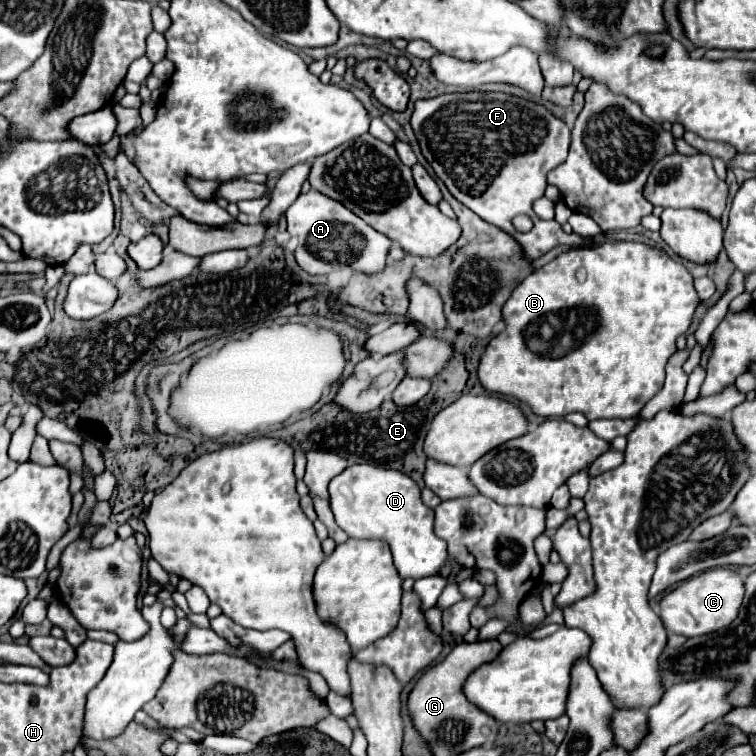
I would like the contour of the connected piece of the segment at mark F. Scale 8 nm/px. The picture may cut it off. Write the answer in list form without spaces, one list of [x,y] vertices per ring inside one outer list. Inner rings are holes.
[[[450,93],[416,101],[410,125],[422,155],[448,191],[466,207],[468,191],[484,191],[474,195],[472,211],[516,239],[526,261],[534,261],[558,245],[578,249],[592,243],[592,239],[576,233],[564,233],[560,223],[538,219],[532,211],[532,203],[544,195],[548,185],[546,175],[566,161],[570,147],[566,123],[550,115],[542,105],[504,93]],[[516,215],[528,215],[534,227],[528,233],[516,233],[510,223]]]

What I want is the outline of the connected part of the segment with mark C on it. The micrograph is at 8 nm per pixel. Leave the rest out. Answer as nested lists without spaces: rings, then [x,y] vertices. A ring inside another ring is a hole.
[[[708,569],[706,573],[694,575],[682,581],[678,587],[668,591],[660,601],[660,619],[664,627],[672,633],[684,637],[698,637],[712,631],[718,631],[734,621],[738,607],[744,599],[744,583],[732,569]]]

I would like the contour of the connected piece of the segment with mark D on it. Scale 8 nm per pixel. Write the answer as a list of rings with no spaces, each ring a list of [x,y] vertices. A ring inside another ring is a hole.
[[[352,465],[346,471],[342,471],[338,477],[330,481],[330,509],[336,517],[338,527],[350,537],[350,539],[378,539],[388,543],[394,567],[402,579],[422,579],[422,577],[434,577],[440,575],[440,569],[448,561],[448,549],[446,541],[434,535],[434,511],[426,507],[420,499],[420,487],[400,471],[390,469],[378,469],[370,465]]]

